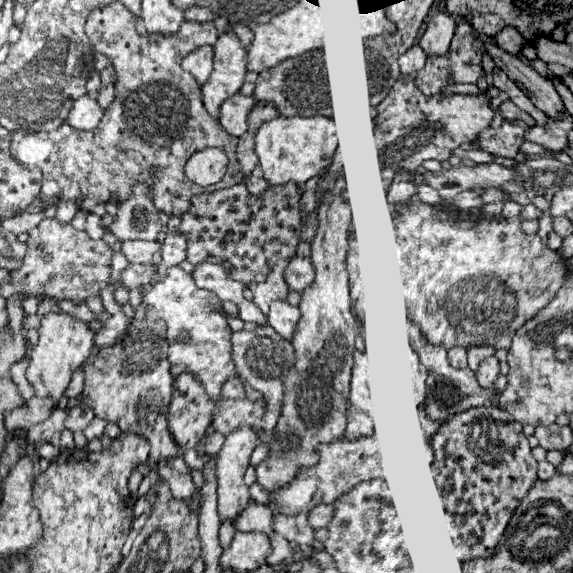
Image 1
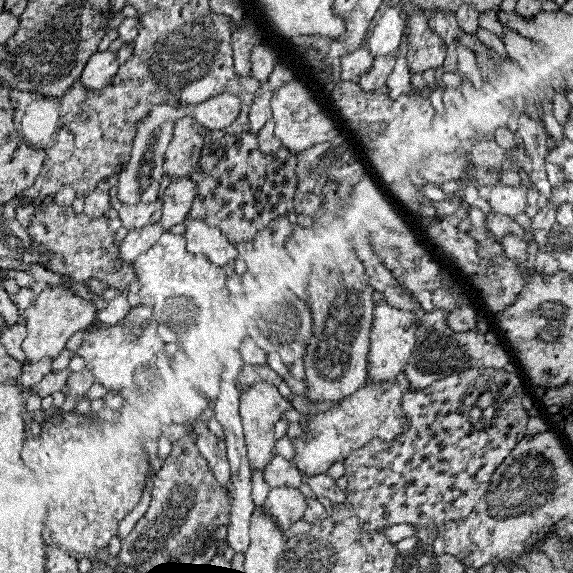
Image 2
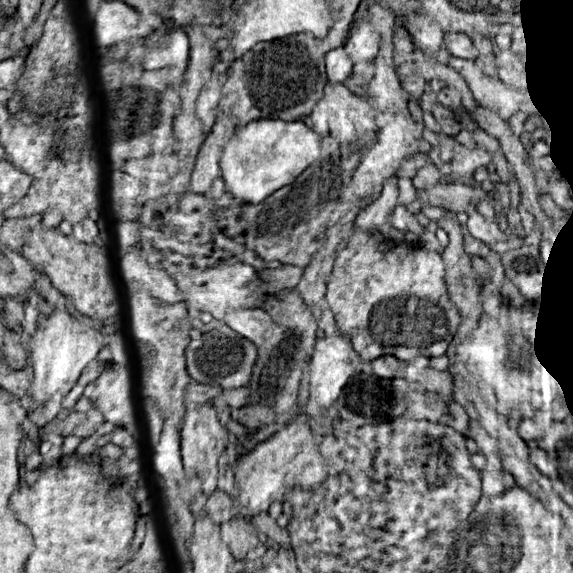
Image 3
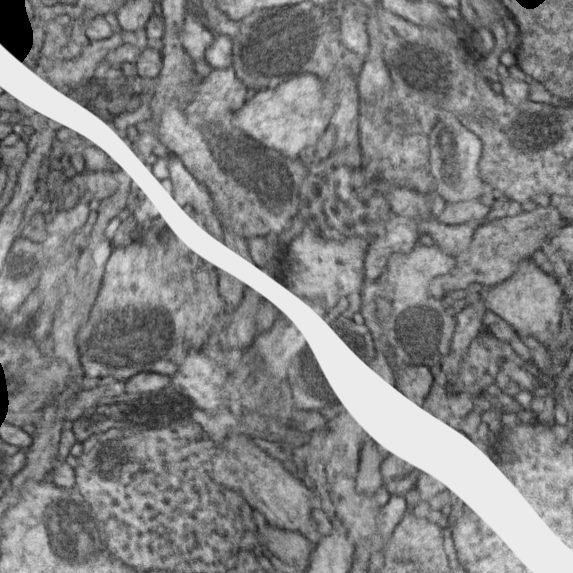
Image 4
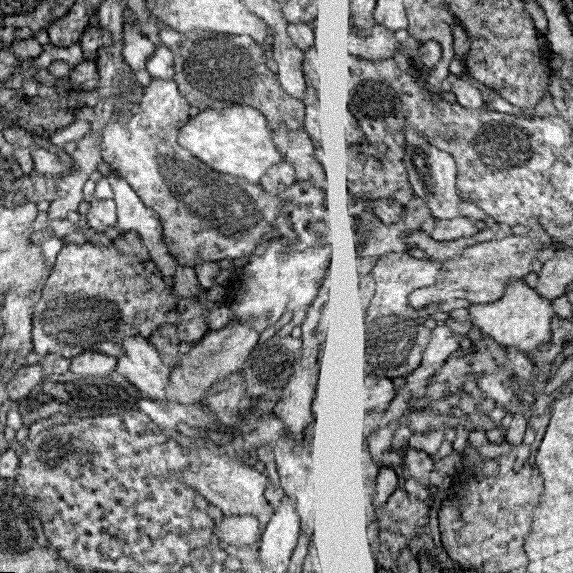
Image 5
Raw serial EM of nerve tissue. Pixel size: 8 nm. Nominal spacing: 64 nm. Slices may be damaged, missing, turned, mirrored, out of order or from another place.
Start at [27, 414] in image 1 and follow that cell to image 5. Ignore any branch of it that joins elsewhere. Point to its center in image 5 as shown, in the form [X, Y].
[516, 361]

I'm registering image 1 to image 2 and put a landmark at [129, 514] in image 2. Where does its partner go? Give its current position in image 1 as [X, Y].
[113, 566]

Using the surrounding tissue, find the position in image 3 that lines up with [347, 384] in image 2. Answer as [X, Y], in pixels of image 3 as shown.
[283, 409]

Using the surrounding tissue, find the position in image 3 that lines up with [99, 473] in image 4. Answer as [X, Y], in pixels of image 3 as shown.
[452, 477]

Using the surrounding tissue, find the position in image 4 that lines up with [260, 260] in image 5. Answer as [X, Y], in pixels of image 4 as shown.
[299, 240]

